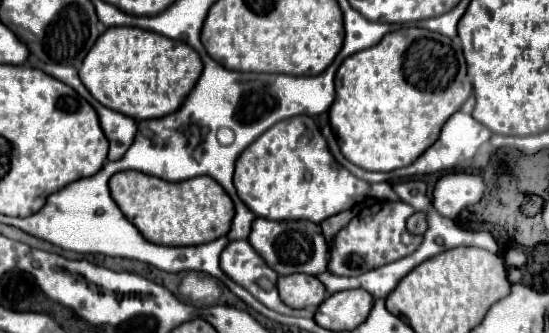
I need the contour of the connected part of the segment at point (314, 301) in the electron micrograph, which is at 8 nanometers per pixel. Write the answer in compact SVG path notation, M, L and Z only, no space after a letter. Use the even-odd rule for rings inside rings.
M284 275L278 277L280 299L294 309L318 307L326 299L326 287L312 275Z

